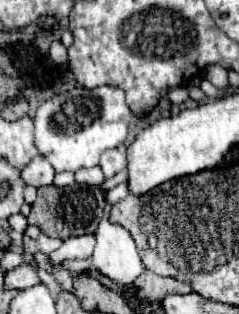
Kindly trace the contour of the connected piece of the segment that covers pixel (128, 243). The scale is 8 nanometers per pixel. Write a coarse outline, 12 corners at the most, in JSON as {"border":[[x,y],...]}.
{"border":[[100,221],[92,267],[118,287],[144,265],[124,227]]}

